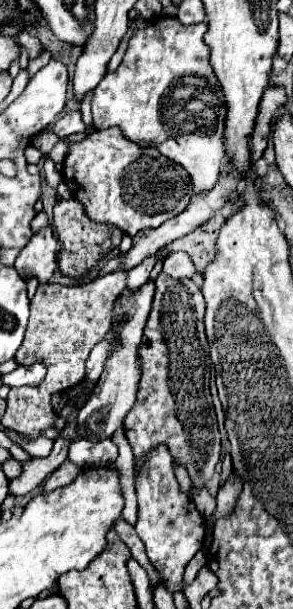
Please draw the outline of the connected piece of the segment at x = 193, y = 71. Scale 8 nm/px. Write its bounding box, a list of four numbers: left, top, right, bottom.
[92,18,224,194]

